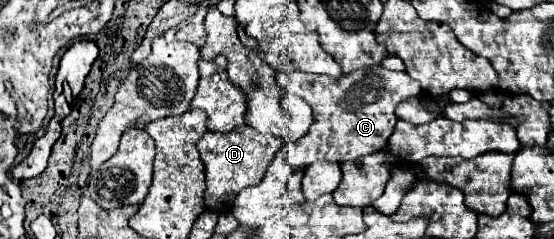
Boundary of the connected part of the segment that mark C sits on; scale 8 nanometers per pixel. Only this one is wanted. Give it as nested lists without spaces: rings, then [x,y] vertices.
[[[381,66],[363,68],[343,78],[305,74],[297,70],[279,72],[279,84],[283,90],[297,94],[313,108],[313,124],[309,132],[297,140],[295,148],[287,152],[287,162],[291,168],[307,168],[317,160],[357,160],[371,152],[383,150],[397,122],[397,104],[419,96],[421,92],[417,80],[413,80],[407,72],[391,72]]]

